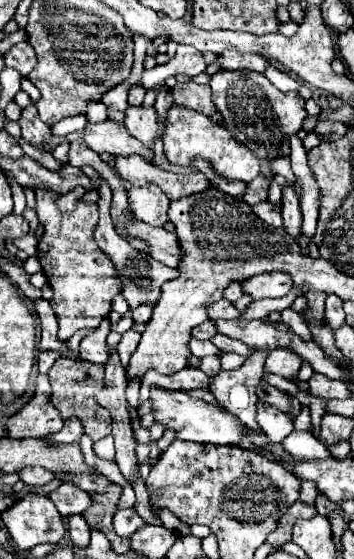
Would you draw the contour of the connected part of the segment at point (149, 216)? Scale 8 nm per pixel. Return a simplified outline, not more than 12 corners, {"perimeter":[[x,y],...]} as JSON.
{"perimeter":[[158,186],[132,187],[130,210],[150,226],[168,222],[170,200]]}

